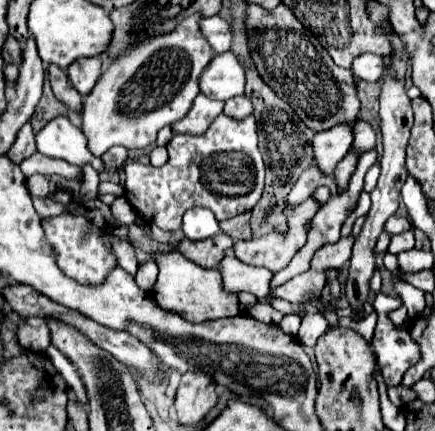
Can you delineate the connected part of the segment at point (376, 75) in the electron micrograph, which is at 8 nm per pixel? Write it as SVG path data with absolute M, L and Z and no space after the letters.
M362 54L354 60L352 64L352 72L354 76L358 76L360 80L368 80L368 82L378 82L382 72L384 72L384 62L380 56L376 54Z

